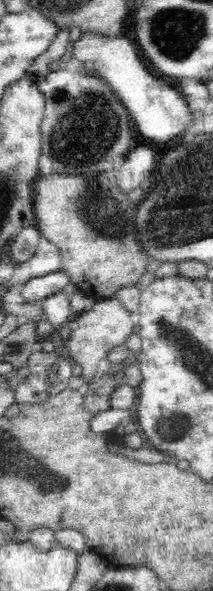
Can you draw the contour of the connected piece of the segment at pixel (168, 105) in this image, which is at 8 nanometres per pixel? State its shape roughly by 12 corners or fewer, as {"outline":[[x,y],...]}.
{"outline":[[87,33],[71,54],[97,66],[145,138],[189,130],[193,112],[129,36]]}

